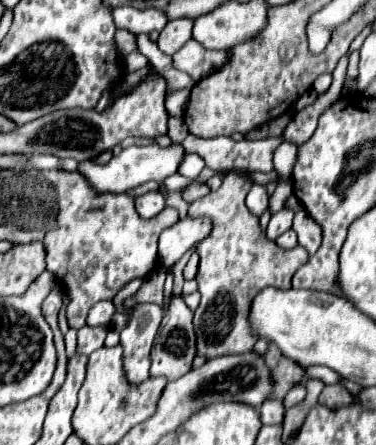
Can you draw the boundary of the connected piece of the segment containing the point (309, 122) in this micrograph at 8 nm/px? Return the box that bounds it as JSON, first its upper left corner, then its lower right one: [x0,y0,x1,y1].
[283,54,349,144]

